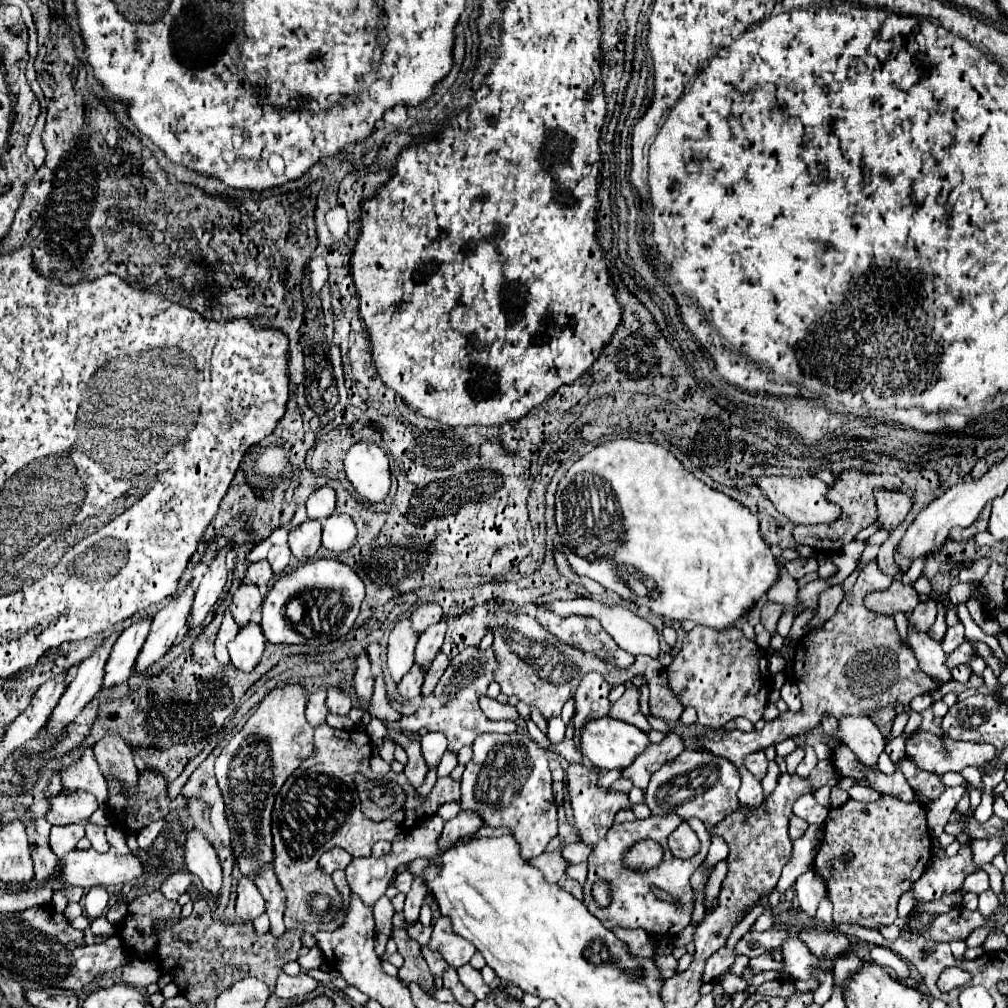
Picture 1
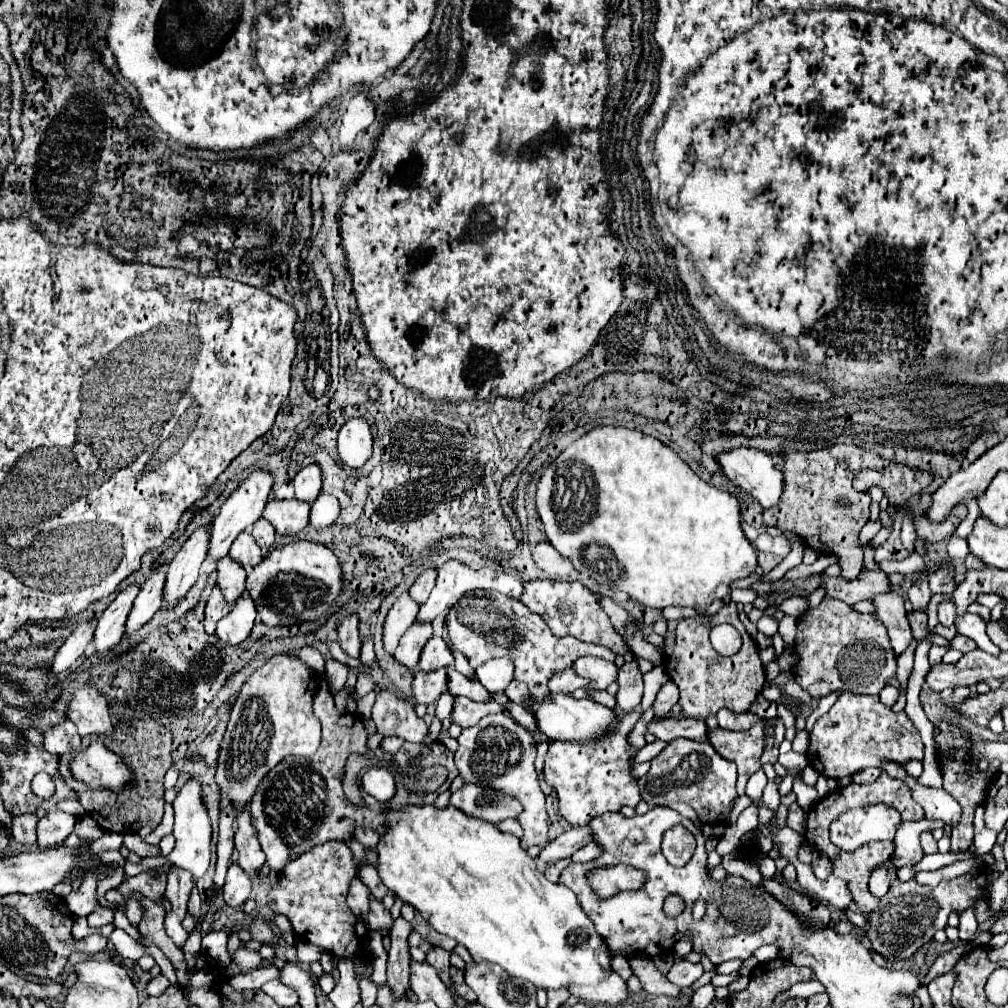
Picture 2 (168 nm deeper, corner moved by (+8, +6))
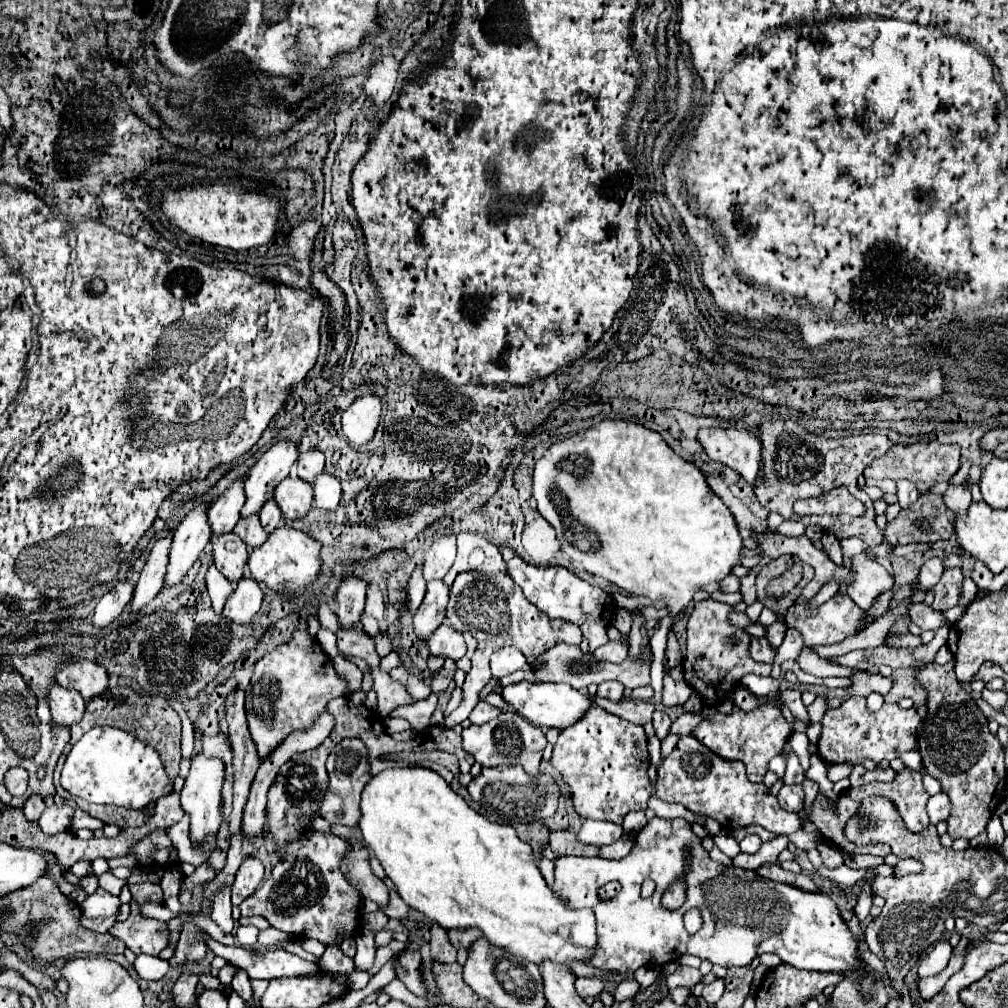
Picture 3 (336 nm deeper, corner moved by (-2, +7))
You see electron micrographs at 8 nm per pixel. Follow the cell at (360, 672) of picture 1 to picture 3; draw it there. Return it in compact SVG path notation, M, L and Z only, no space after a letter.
M346 578L336 596L336 616L342 628L360 628L362 612L366 606L366 582L358 578Z

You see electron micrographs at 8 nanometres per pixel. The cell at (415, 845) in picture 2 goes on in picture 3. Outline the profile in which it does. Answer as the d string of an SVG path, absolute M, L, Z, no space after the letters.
M386 768L384 772L380 772L378 776L374 776L364 792L362 792L362 802L360 802L360 810L362 810L362 820L360 820L360 830L362 830L362 836L364 836L364 842L368 848L374 850L376 858L380 860L382 868L386 870L386 876L396 884L402 900L422 912L424 916L428 916L430 920L438 922L444 930L452 930L452 928L480 928L484 938L504 950L504 952L510 952L514 956L520 956L528 962L534 962L534 964L542 964L544 960L550 960L550 962L556 962L556 964L562 964L562 966L568 966L572 962L582 962L582 964L588 964L596 952L596 924L594 924L594 912L590 912L588 908L582 908L582 910L576 910L576 908L570 908L566 904L566 900L562 900L560 896L556 896L556 892L546 884L536 860L534 860L534 850L528 842L522 842L516 834L516 830L512 826L502 826L502 824L496 824L496 822L490 822L486 820L482 814L478 814L476 810L472 810L462 796L458 796L446 782L440 774L436 774L434 770L428 770L428 768Z

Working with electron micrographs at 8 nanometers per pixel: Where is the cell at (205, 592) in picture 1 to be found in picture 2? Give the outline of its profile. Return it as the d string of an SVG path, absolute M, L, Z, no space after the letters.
M258 469L254 473L250 473L240 485L238 489L224 501L224 505L220 507L220 513L214 517L214 523L212 523L212 537L210 537L210 549L208 549L208 555L218 561L220 557L228 555L228 549L232 545L232 541L238 537L238 533L242 533L246 527L250 527L260 515L262 515L262 509L268 501L268 495L270 495L270 489L274 485L274 479L272 479L272 473L268 469Z

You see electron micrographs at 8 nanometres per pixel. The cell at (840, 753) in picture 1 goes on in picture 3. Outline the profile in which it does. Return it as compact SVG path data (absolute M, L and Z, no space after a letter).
M854 696L844 700L838 708L826 710L822 718L822 734L818 740L818 754L828 764L862 764L864 760L894 760L904 752L918 750L918 726L922 724L922 716L916 708L902 710L894 702L884 702L878 712L870 712L866 708L866 700Z

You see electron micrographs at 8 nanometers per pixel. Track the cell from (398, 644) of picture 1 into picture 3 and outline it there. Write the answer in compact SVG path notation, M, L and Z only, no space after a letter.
M416 568L410 578L410 584L408 584L408 598L410 598L408 610L410 610L410 614L414 614L418 610L418 606L424 600L424 594L426 594L426 582L422 580L422 568Z

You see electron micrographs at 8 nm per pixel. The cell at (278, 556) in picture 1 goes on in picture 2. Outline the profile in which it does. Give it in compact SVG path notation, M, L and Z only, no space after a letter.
M260 517L260 519L252 525L252 535L254 535L256 543L262 547L262 551L270 551L270 549L272 549L276 531L274 531L274 527L272 527L264 517Z

